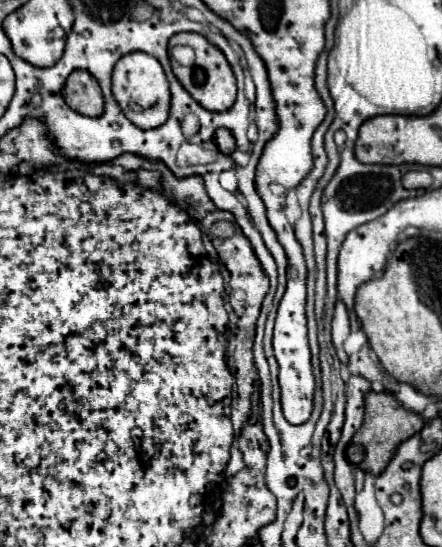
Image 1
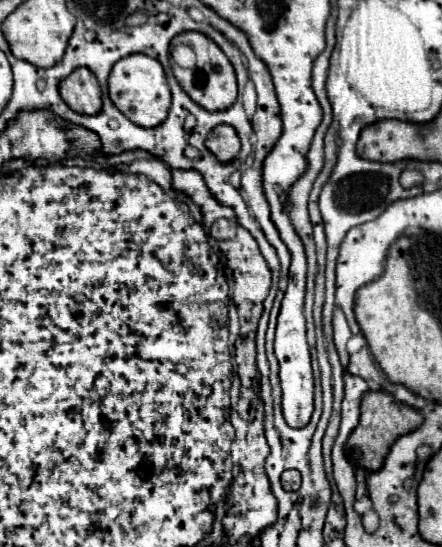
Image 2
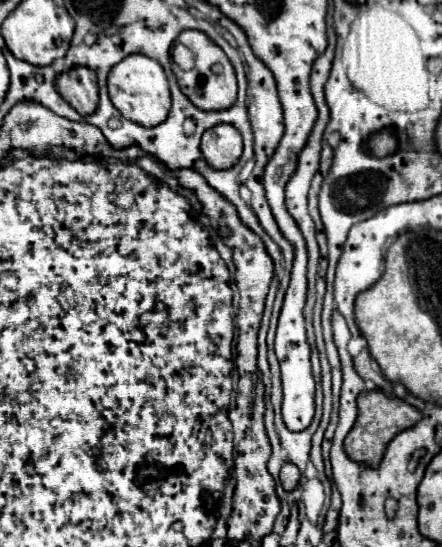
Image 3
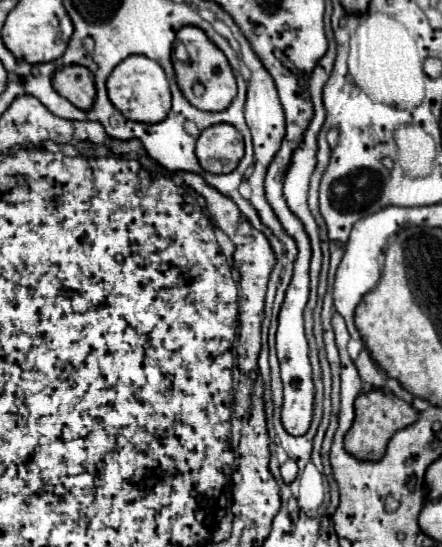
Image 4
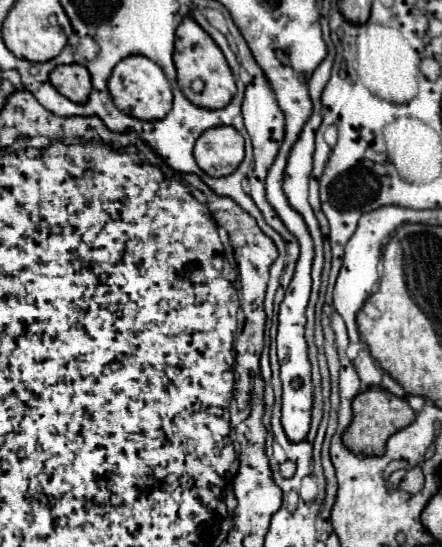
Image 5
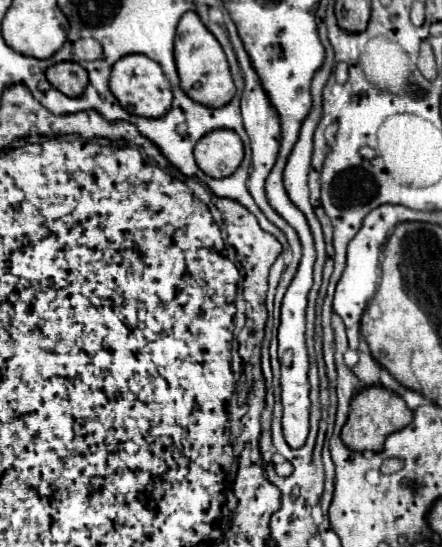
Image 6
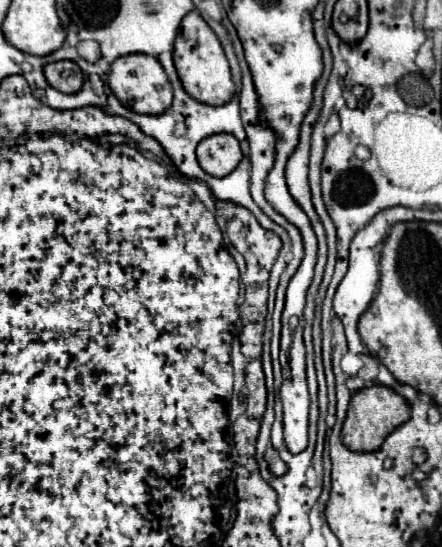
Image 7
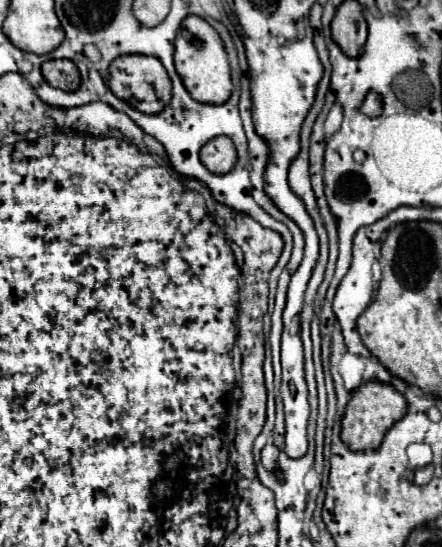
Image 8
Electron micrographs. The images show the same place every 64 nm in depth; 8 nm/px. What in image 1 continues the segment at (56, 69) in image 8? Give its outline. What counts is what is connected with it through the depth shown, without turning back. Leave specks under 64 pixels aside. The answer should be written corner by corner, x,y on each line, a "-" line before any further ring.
76,70
68,76
64,86
64,100
72,110
84,116
96,118
96,116
102,116
104,112
102,90
96,78
86,70

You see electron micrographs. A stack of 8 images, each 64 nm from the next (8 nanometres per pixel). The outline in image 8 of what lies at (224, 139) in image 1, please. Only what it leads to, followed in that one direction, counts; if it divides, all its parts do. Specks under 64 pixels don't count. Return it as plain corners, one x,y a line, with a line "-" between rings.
218,136
210,142
206,142
200,150
200,162
212,172
212,174
226,174
232,170
232,166
238,160
238,152
234,142
228,136

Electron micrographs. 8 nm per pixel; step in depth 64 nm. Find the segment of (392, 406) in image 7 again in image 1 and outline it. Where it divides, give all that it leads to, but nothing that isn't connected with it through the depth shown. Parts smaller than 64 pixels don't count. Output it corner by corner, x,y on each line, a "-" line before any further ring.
368,392
366,394
366,400
364,400
364,406
366,406
366,414
364,414
364,424
360,428
360,432
354,436
354,444
360,444
364,446
364,460
360,462
360,468
378,476
386,464
390,462
390,458
394,456
396,448
408,440
410,436
418,434
422,428
424,428
424,420
420,414
414,414
410,410
406,410
396,398
394,394
390,392

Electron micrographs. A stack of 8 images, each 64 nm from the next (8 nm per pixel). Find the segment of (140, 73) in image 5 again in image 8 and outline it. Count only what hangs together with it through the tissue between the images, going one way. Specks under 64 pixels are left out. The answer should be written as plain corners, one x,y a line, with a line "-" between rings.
126,54
118,56
110,64
110,78
108,78
108,88
124,100
128,106
144,112
144,114
158,114
164,110
164,106
170,102
172,96
172,84
170,78
162,66
162,62
154,56
144,56
144,54

